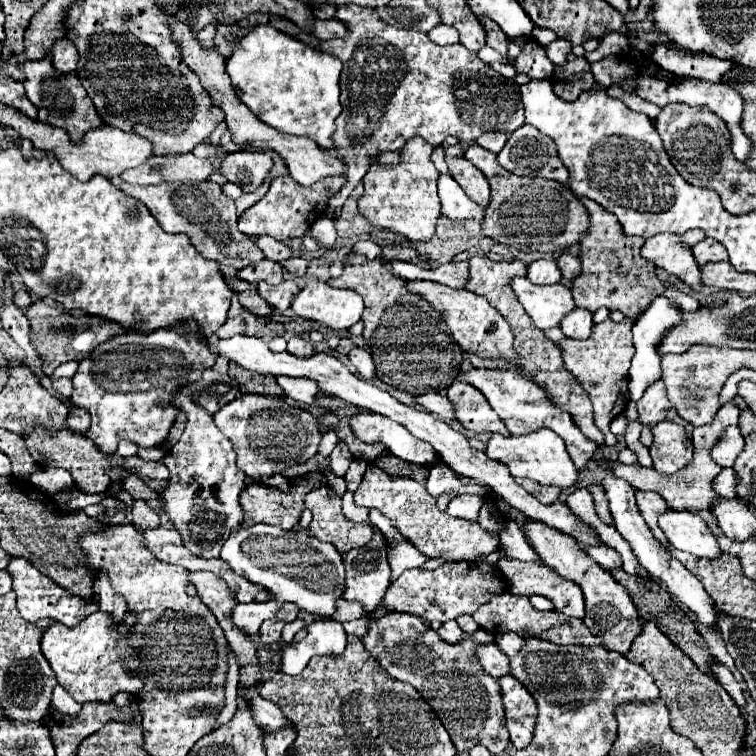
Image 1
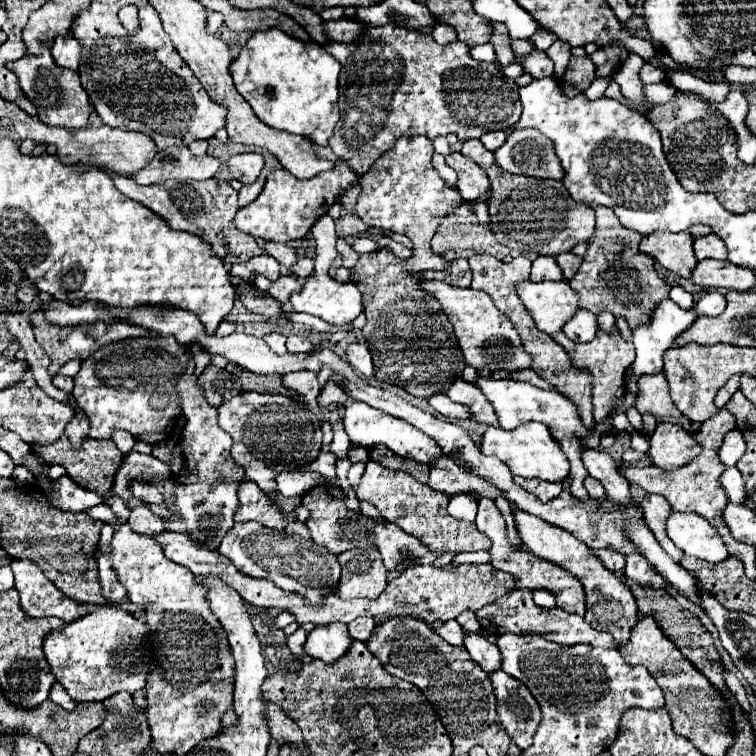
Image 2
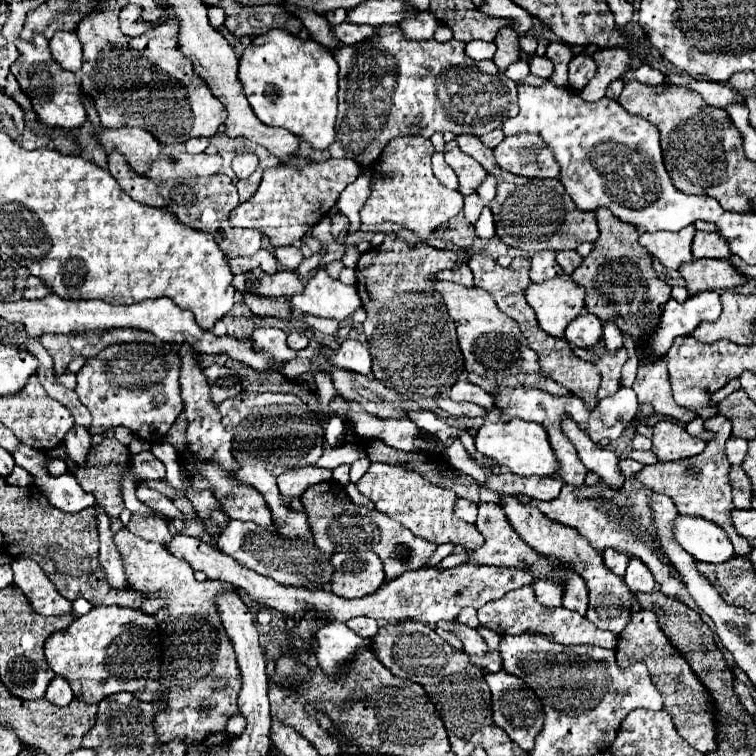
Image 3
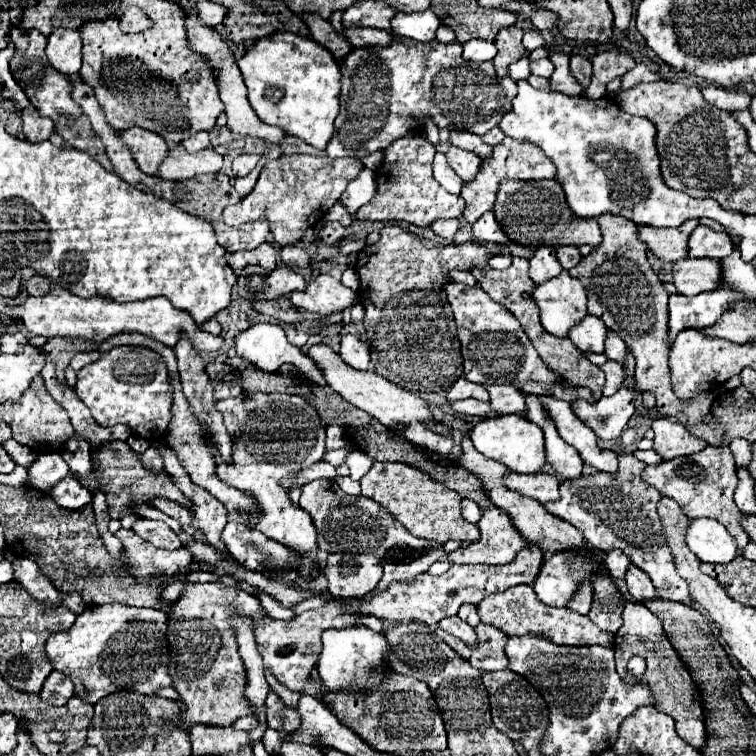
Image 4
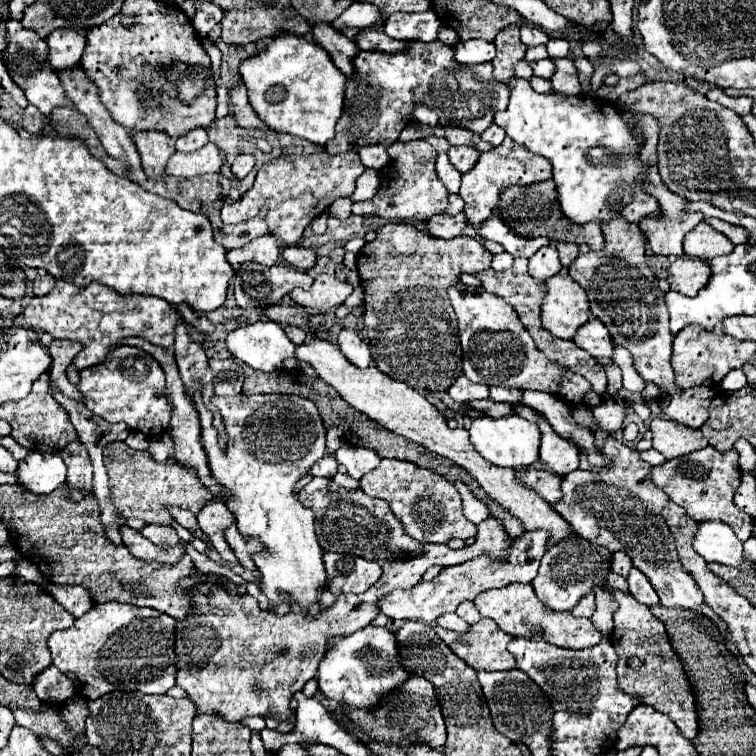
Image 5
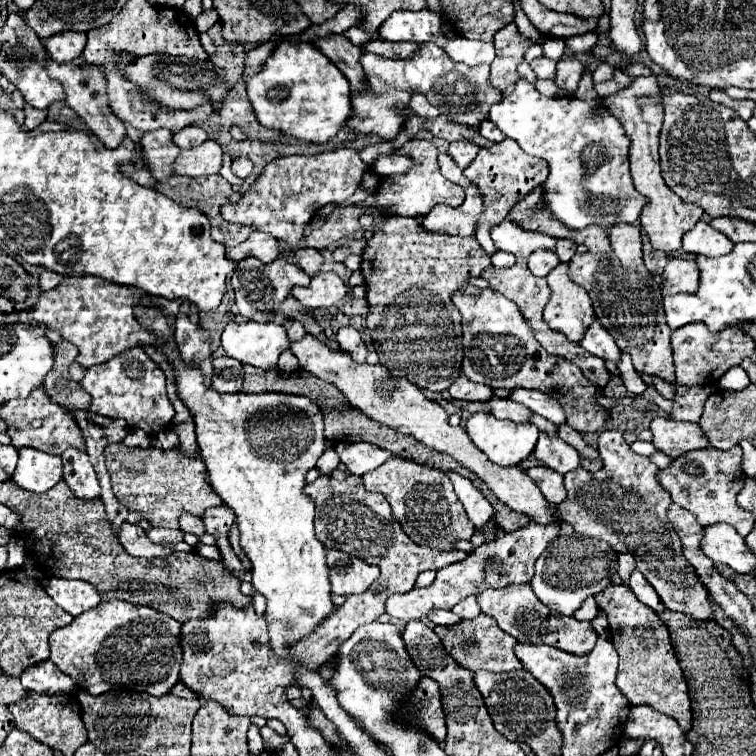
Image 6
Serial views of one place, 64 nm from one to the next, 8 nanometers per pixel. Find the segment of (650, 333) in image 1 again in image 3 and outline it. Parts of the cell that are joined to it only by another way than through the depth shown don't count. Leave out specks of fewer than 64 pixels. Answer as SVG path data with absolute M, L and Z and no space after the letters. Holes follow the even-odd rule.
M718 292L696 294L686 302L676 302L670 298L660 320L660 330L656 330L656 334L652 334L652 342L646 344L648 354L664 356L676 336L690 334L700 322L716 322L720 308Z

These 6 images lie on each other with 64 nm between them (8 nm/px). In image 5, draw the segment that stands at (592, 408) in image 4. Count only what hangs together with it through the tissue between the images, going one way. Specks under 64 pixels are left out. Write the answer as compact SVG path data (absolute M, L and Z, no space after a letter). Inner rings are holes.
M606 396L604 404L594 408L594 418L602 430L616 432L624 420L624 398L622 396Z

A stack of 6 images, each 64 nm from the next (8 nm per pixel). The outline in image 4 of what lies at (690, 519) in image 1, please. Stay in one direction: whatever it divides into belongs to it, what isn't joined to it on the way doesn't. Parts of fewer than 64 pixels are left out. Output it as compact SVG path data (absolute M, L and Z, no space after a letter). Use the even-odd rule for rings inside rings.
M690 520L686 542L702 562L710 564L728 564L740 554L732 534L716 520Z

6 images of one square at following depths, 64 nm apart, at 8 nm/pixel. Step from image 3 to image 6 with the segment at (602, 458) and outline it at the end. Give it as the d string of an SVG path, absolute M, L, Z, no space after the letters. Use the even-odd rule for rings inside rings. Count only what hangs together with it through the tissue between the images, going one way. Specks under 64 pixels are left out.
M516 388L516 390L510 390L508 394L508 400L514 400L518 404L524 404L526 408L530 408L532 412L548 418L550 422L554 422L556 426L564 424L566 418L564 418L564 410L562 406L550 398L548 394L540 392L540 390L526 390L526 388Z

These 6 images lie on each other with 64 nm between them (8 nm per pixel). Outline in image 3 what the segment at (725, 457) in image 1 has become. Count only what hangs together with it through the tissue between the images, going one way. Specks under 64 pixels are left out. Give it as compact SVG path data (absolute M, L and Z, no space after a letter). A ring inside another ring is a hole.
M728 438L726 442L726 454L728 454L728 460L730 464L742 464L744 462L744 456L748 454L748 442L742 440L742 438Z

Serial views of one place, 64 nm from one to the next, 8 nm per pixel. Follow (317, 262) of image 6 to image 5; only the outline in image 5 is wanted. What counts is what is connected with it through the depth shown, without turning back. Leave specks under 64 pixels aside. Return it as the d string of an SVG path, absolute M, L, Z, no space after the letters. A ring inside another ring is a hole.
M288 246L288 248L284 248L282 258L288 264L292 264L294 268L304 270L304 272L308 272L312 266L316 266L316 252L310 250L310 248L304 248L304 246Z

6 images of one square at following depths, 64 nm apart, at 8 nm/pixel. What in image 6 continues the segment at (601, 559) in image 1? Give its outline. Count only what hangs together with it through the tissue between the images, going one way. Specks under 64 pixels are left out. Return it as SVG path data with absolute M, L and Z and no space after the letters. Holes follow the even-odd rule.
M620 554L618 556L618 576L622 578L622 584L628 584L630 574L636 570L636 560L632 554Z

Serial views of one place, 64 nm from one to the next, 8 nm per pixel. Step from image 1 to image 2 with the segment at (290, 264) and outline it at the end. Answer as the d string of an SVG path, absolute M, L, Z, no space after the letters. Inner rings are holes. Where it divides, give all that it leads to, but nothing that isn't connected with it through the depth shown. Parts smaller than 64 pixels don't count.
M300 258L300 262L290 268L290 272L300 274L300 278L308 278L314 272L314 258Z

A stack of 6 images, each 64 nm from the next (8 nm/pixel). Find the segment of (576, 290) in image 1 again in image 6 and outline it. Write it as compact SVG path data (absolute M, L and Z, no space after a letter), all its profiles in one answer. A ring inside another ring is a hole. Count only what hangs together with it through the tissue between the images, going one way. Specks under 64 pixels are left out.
M618 224L608 228L614 258L598 258L594 254L576 254L570 260L570 280L584 286L594 302L598 322L612 334L618 348L632 356L638 372L674 380L674 364L670 350L670 326L664 318L662 290L654 284L652 274L642 260L642 242L638 224ZM680 386L680 390L674 396L672 418L684 422L698 422L702 414L702 406L710 394L712 394L710 386L694 386L694 388Z

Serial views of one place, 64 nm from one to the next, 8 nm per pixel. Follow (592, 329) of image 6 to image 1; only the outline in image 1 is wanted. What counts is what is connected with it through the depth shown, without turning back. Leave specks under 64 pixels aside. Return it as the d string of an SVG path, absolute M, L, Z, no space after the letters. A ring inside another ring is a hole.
M574 308L574 312L568 314L568 318L564 318L564 322L560 324L562 332L574 340L586 340L592 334L592 326L592 312L582 308Z

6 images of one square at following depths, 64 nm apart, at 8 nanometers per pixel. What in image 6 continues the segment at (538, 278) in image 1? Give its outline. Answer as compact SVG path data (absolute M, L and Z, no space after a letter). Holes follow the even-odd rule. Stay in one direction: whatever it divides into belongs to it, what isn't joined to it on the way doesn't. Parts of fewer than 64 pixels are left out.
M536 250L528 256L528 268L534 276L548 276L560 264L556 252L552 250Z

